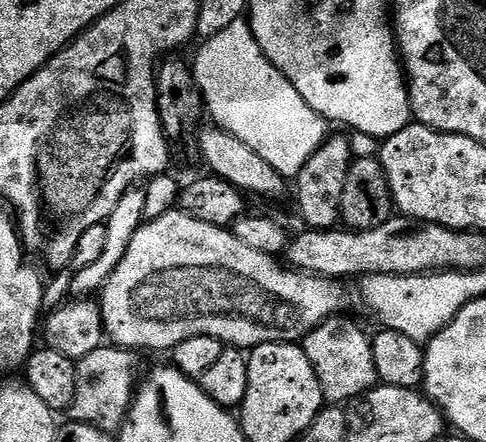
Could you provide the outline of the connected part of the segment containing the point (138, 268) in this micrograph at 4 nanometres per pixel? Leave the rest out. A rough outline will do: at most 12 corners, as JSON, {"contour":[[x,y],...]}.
{"contour":[[174,210],[99,296],[106,337],[296,344],[340,283]]}

